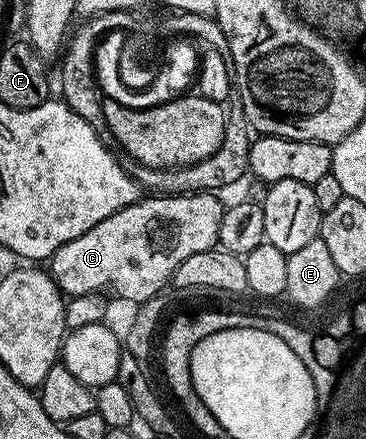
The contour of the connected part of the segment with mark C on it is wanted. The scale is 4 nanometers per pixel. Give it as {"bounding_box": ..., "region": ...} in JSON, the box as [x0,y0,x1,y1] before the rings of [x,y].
{"bounding_box":[48,192,224,304],"region":[[[214,192],[197,194],[171,194],[158,198],[139,197],[137,202],[118,210],[112,216],[100,220],[84,236],[68,240],[48,260],[48,272],[54,283],[62,289],[63,295],[75,298],[85,294],[102,294],[111,290],[133,304],[141,304],[163,293],[171,285],[176,268],[196,252],[208,252],[218,246],[218,233],[224,202]]]}

